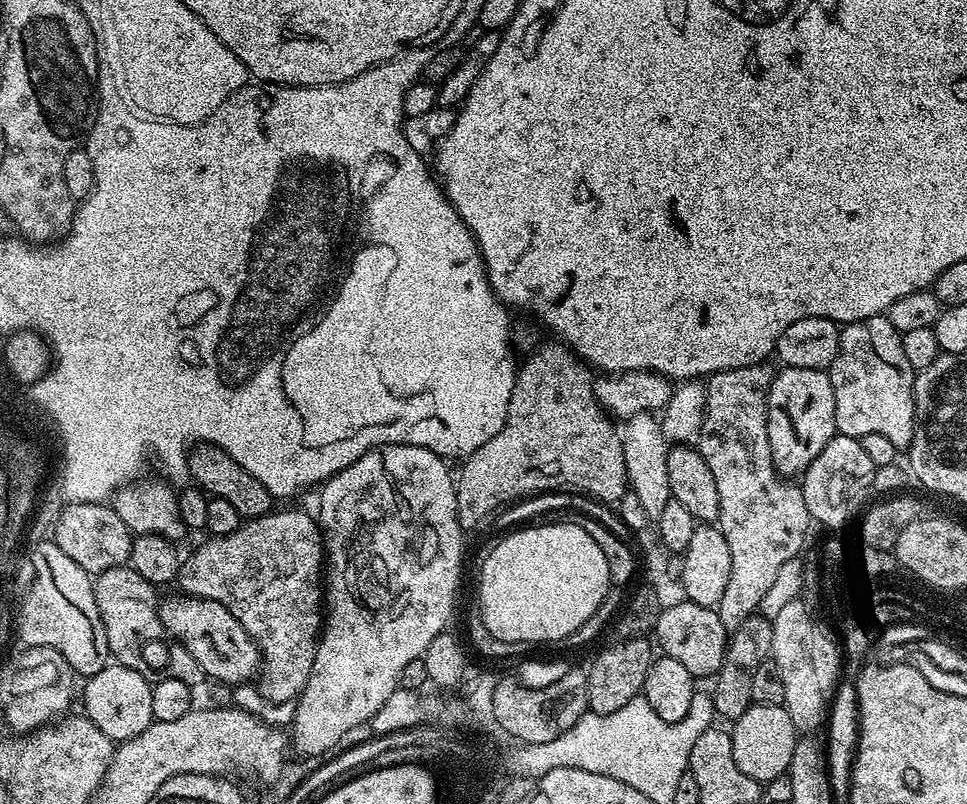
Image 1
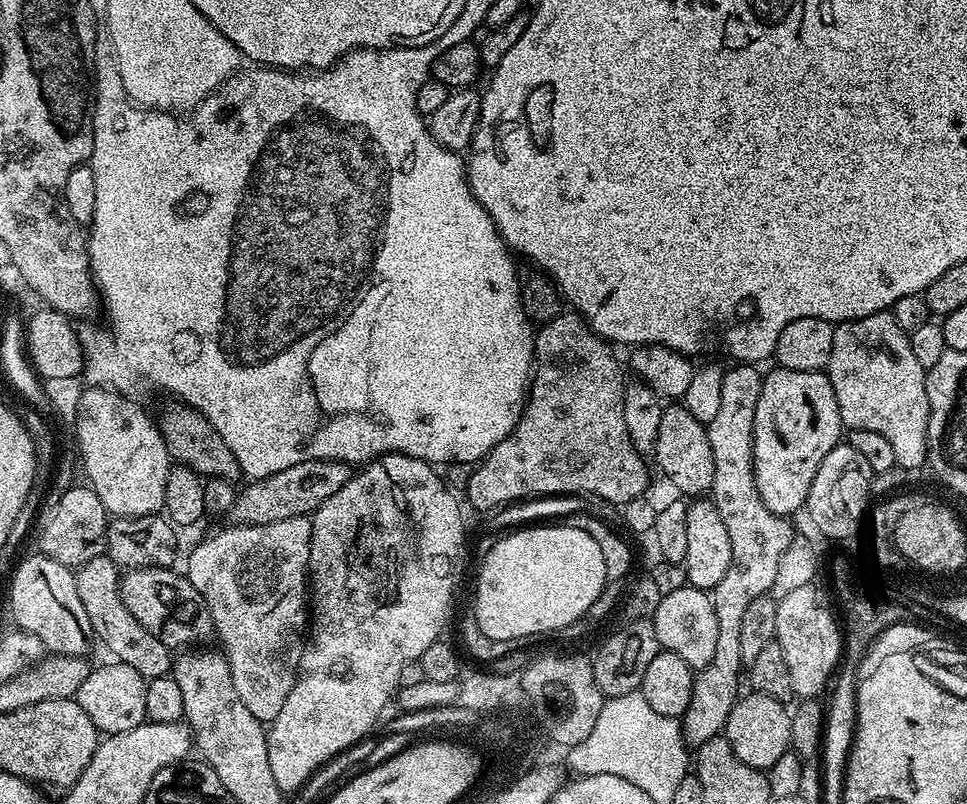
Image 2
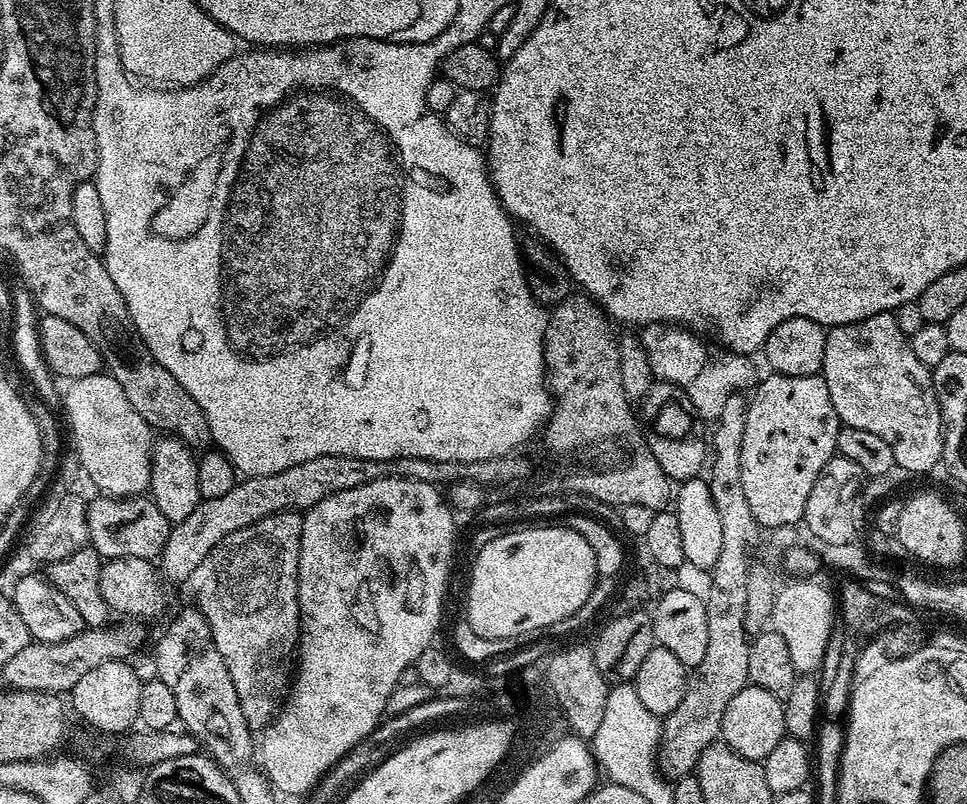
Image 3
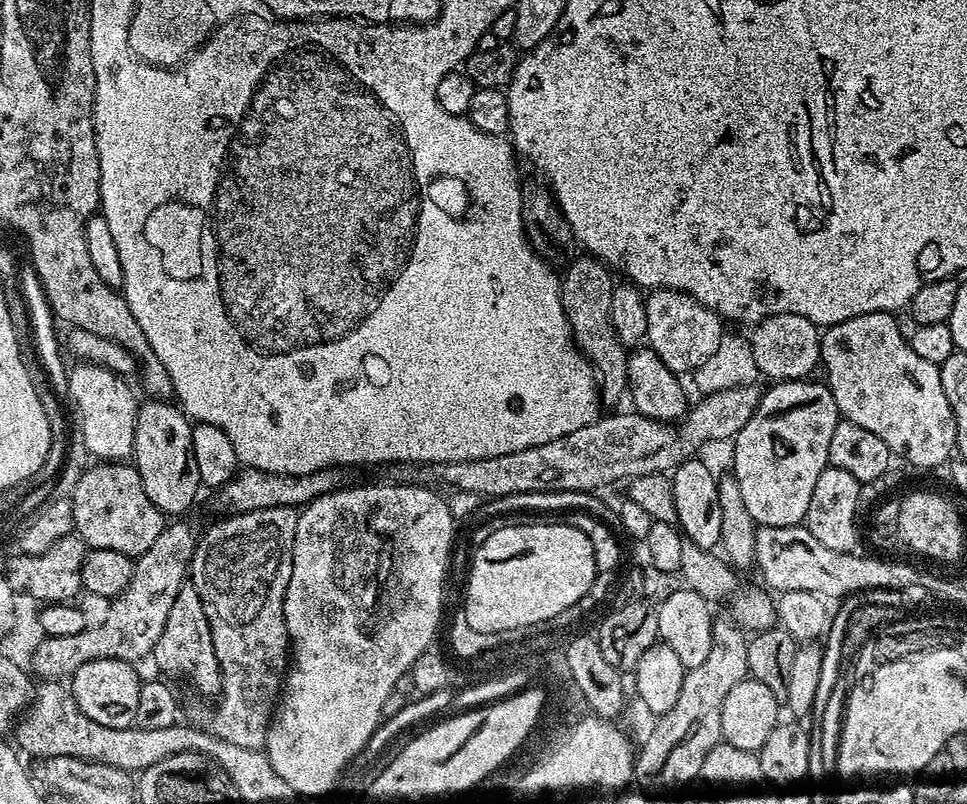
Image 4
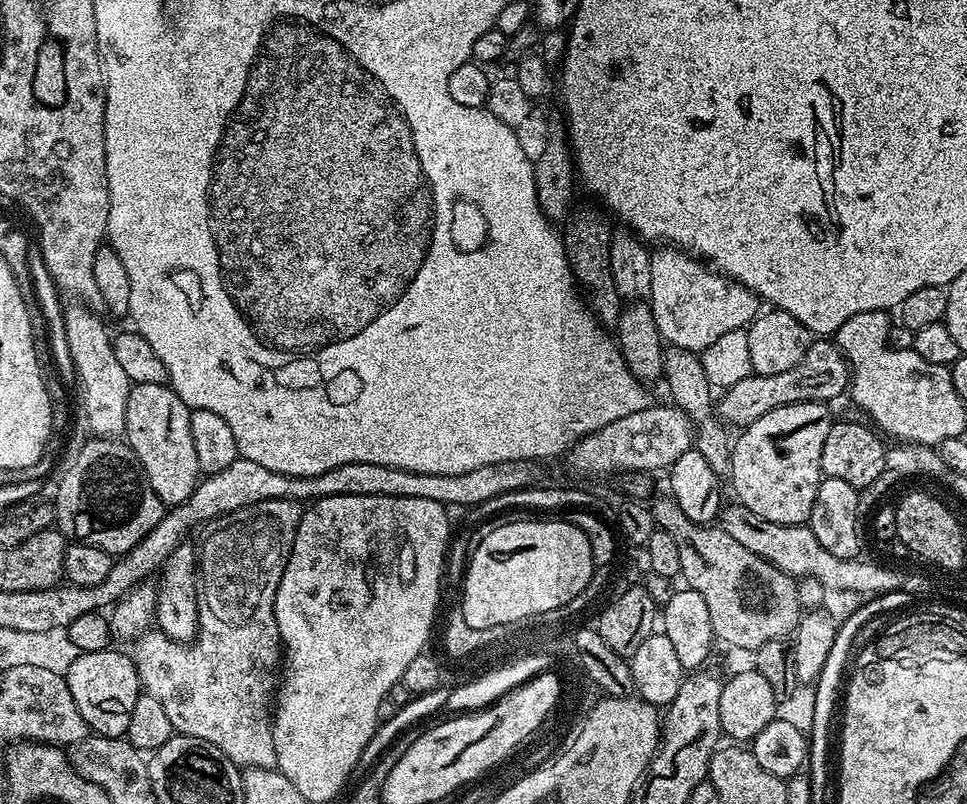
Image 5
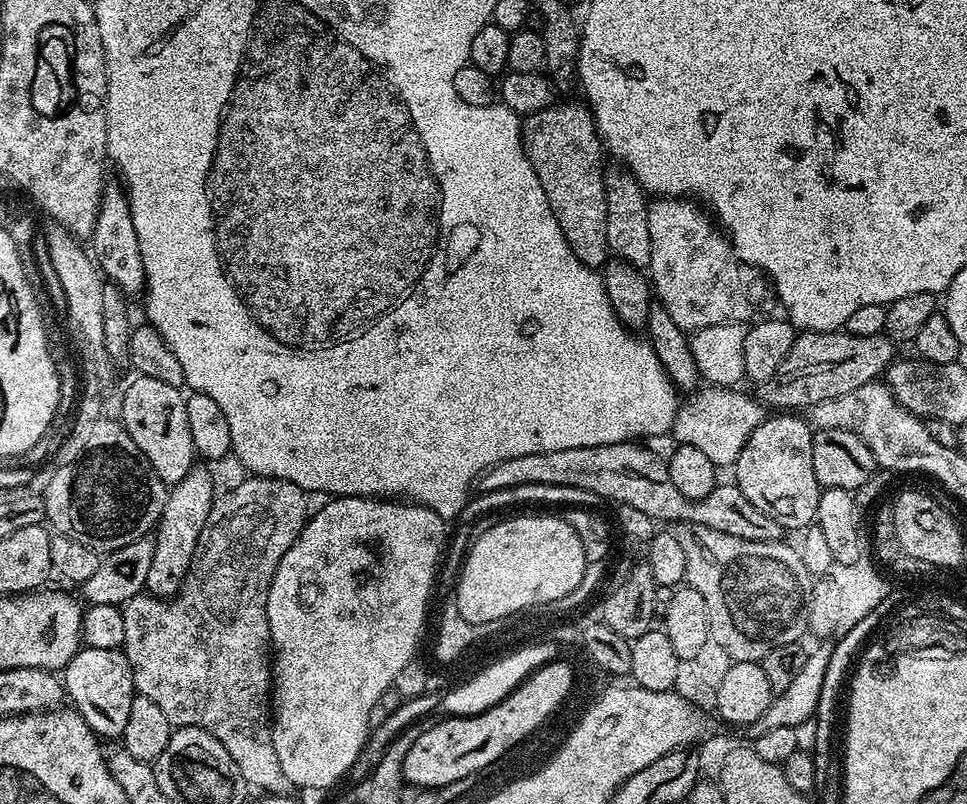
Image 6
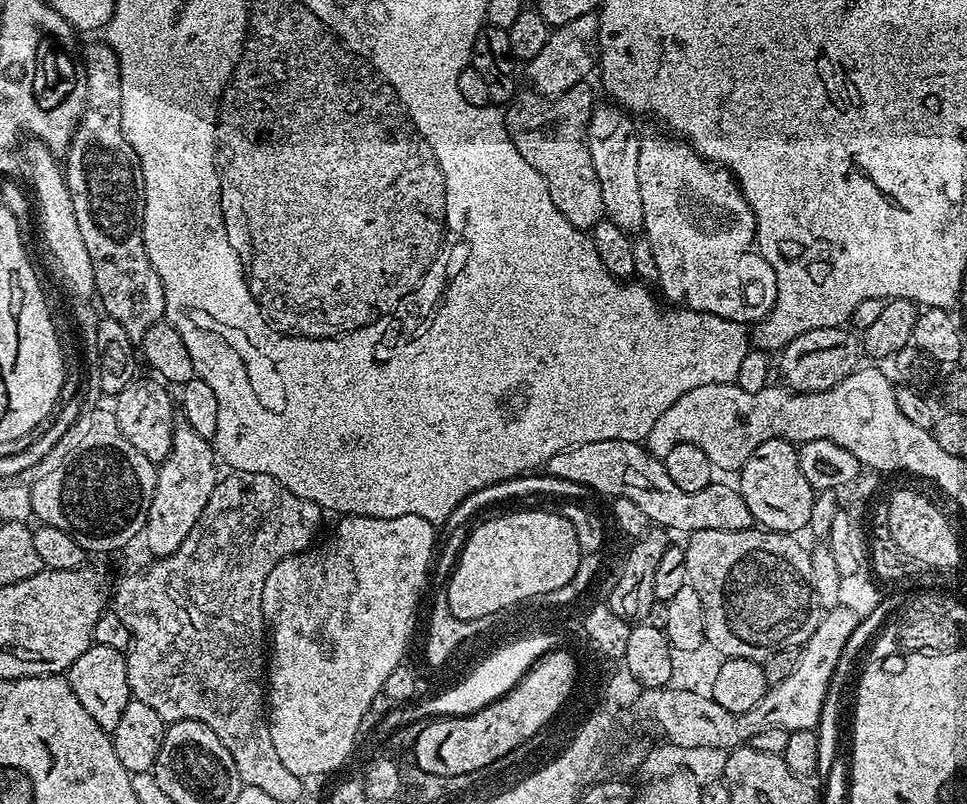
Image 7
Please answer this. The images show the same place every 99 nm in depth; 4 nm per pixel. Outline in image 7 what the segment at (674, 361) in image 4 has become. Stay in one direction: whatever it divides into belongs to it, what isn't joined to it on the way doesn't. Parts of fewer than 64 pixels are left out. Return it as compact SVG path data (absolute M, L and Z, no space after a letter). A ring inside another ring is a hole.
M671 135L664 136L644 136L640 141L638 150L638 187L642 194L642 214L644 224L643 235L648 236L650 247L654 252L655 265L658 266L660 283L659 291L664 291L665 301L682 308L693 308L699 312L709 312L718 318L733 320L745 326L755 325L764 319L771 312L776 304L778 294L778 282L770 262L761 256L756 249L756 216L752 212L752 207L746 202L742 190L736 184L736 178L726 168L719 167L710 160L702 159L687 142L680 138L673 138Z

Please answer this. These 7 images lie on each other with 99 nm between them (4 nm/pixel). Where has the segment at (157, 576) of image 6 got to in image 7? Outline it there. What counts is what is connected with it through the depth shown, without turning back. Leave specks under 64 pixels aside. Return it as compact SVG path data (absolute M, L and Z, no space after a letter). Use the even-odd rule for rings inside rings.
M177 423L170 454L159 461L156 469L156 489L154 498L150 498L150 510L142 533L142 541L153 552L153 557L174 554L174 550L186 542L186 534L194 530L194 522L202 518L202 510L206 510L206 502L210 502L210 494L216 489L216 464L218 457L213 441L202 437L189 424Z

